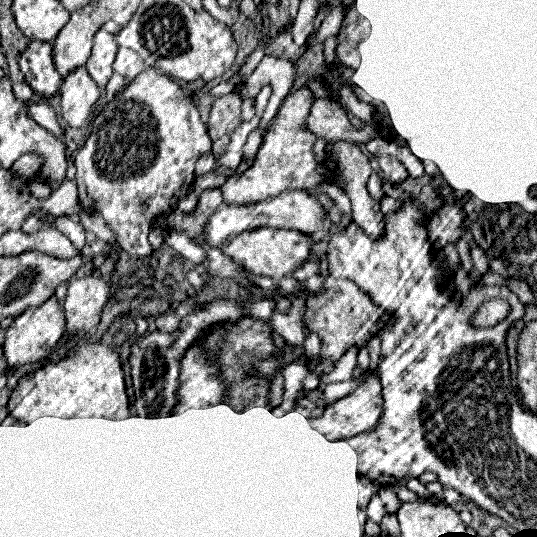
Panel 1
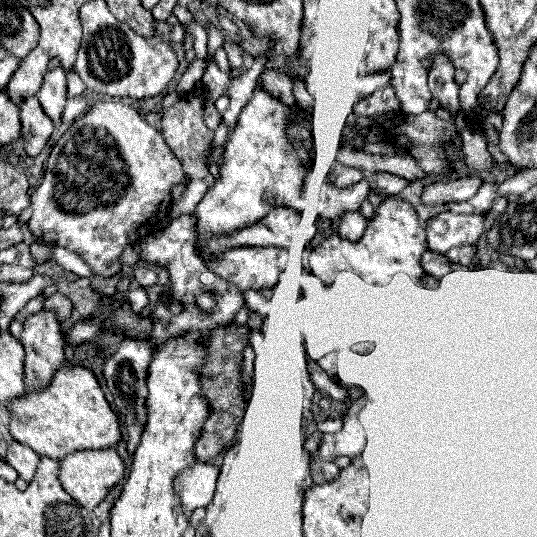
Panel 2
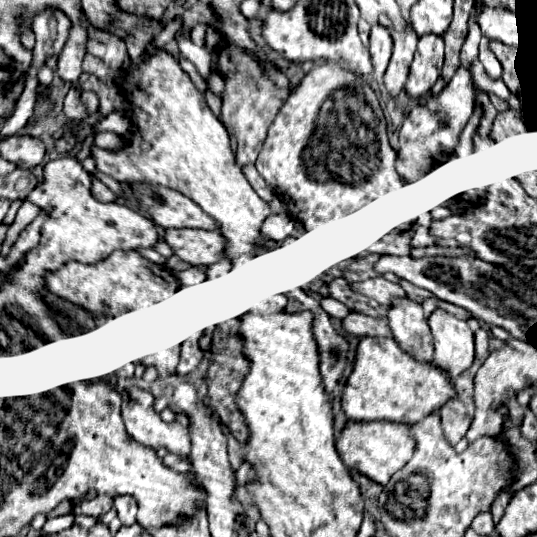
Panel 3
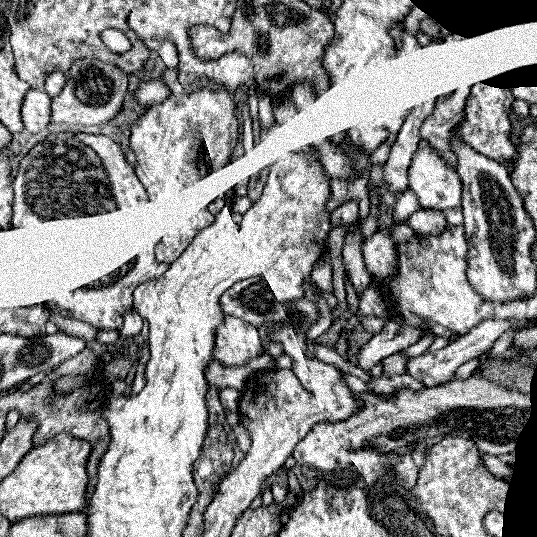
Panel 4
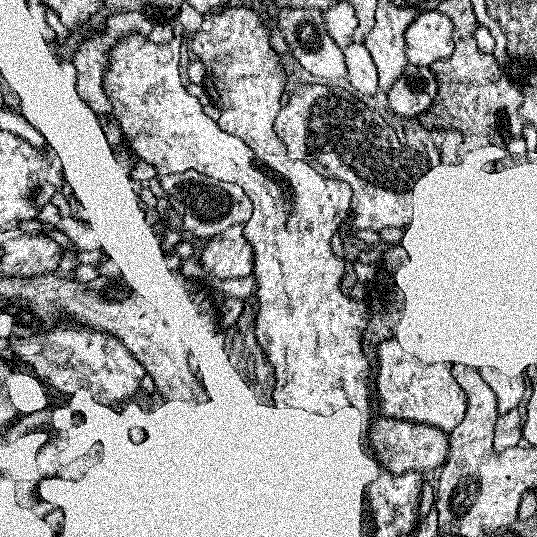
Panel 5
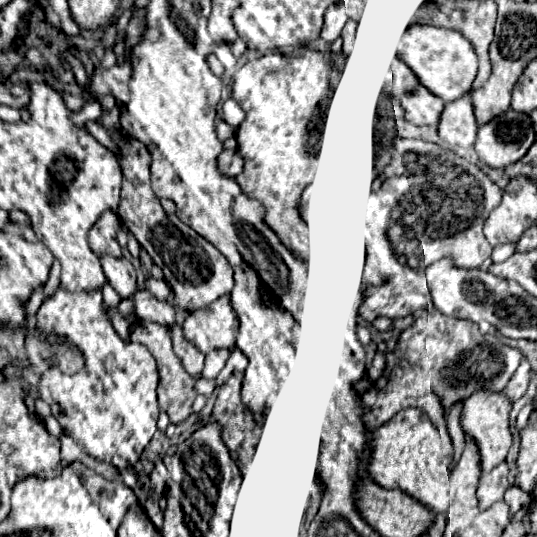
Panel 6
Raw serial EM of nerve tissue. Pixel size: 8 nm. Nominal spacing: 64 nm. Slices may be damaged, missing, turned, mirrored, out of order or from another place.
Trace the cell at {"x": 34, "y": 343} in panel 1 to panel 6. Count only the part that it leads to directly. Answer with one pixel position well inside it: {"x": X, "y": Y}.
{"x": 487, "y": 415}

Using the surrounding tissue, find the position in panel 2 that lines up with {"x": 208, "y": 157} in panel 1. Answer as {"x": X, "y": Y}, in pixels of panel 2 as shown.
{"x": 180, "y": 177}

